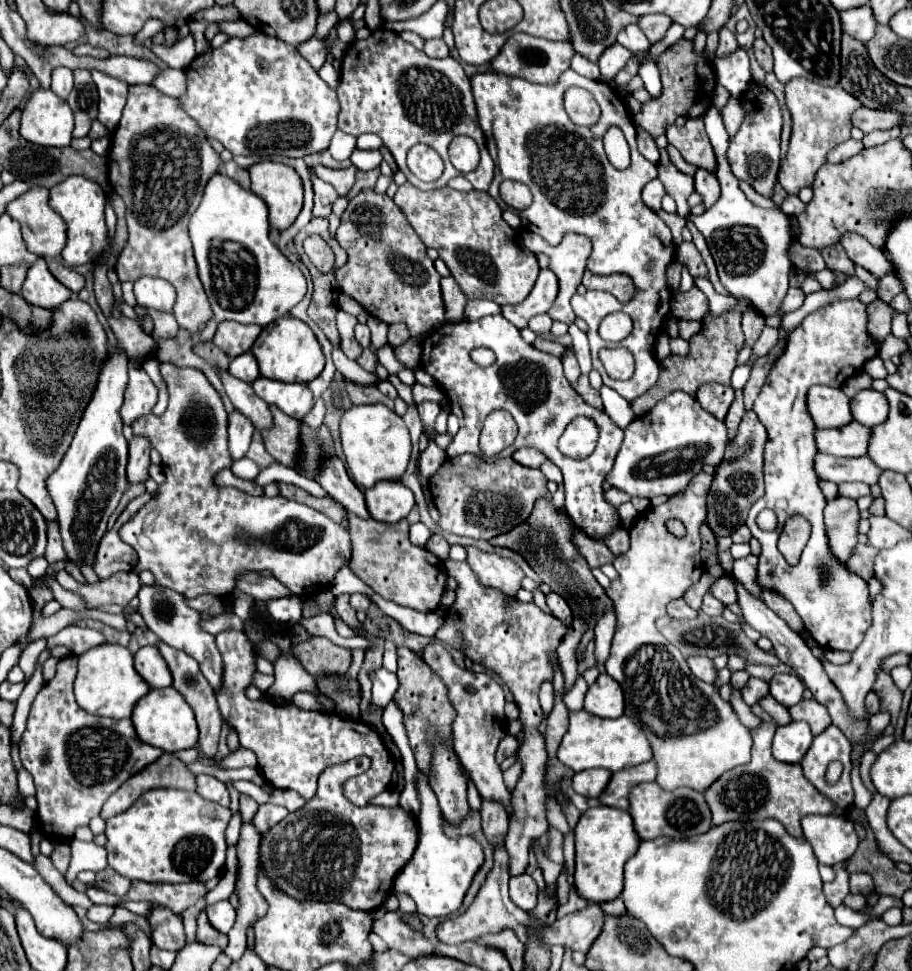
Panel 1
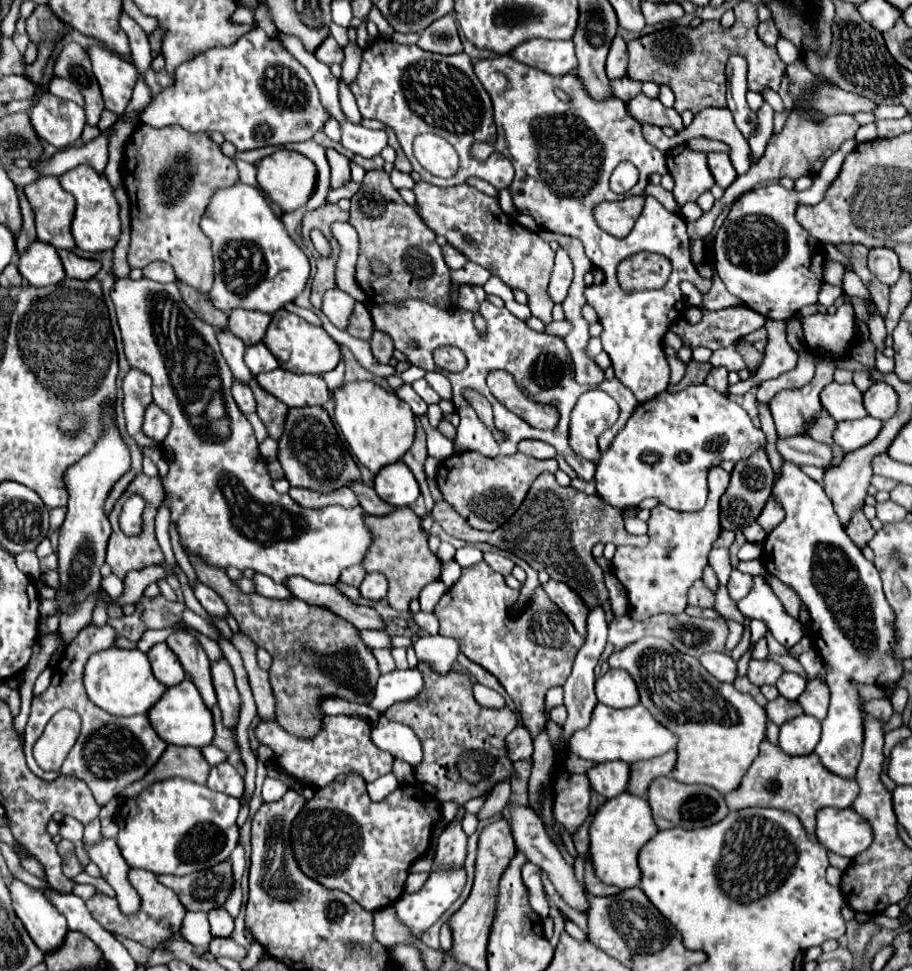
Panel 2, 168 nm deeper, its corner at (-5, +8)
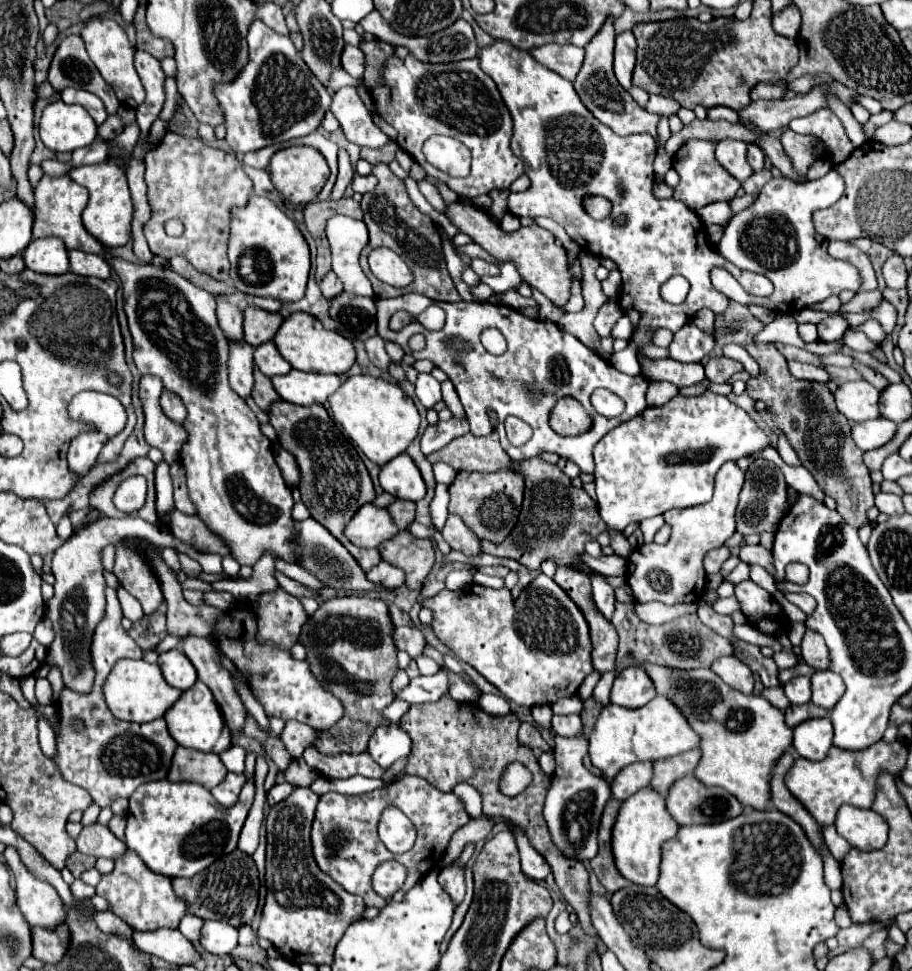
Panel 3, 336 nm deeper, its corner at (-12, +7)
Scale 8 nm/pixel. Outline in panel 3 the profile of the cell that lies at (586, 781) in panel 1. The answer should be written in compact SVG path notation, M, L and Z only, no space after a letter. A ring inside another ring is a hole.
M646 761L646 763L628 765L626 769L622 769L622 773L618 773L618 777L614 777L614 781L610 781L612 797L618 801L628 799L642 787L648 787L650 777L652 777L652 763Z

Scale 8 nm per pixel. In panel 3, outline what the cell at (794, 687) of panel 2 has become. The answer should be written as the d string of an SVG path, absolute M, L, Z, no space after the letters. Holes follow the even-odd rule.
M796 677L784 685L784 693L794 705L804 705L810 701L810 677Z

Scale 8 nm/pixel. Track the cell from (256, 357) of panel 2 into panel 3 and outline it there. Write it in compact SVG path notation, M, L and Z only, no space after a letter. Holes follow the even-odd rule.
M268 341L264 345L258 345L254 349L254 363L256 367L266 375L266 377L274 377L274 375L284 375L288 373L292 367L284 361L284 357L278 353L274 341Z

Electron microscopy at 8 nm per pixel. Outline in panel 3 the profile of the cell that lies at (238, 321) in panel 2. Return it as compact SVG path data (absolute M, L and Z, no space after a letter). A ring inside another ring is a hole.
M248 305L244 309L244 339L252 347L270 341L280 329L280 325L282 325L280 313L270 313L254 305Z

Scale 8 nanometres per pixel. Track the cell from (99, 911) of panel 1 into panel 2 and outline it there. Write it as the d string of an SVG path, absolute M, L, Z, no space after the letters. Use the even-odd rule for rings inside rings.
M131 868L129 874L127 874L127 880L129 880L129 884L135 888L135 892L141 898L141 908L139 908L137 914L131 914L131 916L123 914L119 910L117 900L111 898L111 896L105 896L101 892L97 892L93 898L89 898L85 902L87 910L111 934L119 934L119 936L125 936L129 940L135 940L135 942L143 944L145 948L157 948L161 942L165 942L167 938L171 938L181 928L181 922L183 922L183 916L185 916L187 910L183 908L183 904L175 896L175 892L171 892L169 888L165 888L163 884L159 884L159 880L157 880L155 874L151 874L147 870Z

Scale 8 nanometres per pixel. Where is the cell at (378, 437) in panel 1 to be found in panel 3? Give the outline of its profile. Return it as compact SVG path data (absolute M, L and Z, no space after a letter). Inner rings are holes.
M354 375L328 399L334 421L356 443L356 447L380 467L402 455L414 441L420 427L420 415L414 401L404 395L396 383L374 379L370 375Z

